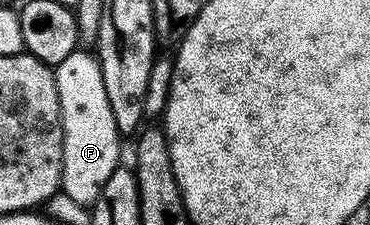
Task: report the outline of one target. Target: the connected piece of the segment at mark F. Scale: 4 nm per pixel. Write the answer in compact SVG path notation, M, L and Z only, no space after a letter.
M77 49L54 70L63 122L61 190L79 204L89 206L99 197L104 183L120 165L120 134L108 103L100 64L91 52L88 54Z

